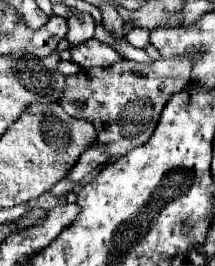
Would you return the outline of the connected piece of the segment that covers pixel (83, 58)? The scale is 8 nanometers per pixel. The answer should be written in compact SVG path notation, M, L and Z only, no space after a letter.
M90 39L90 41L84 41L80 45L74 45L74 47L70 47L70 53L72 53L72 61L82 65L82 67L112 65L114 61L122 59L114 49L100 43L98 39Z

